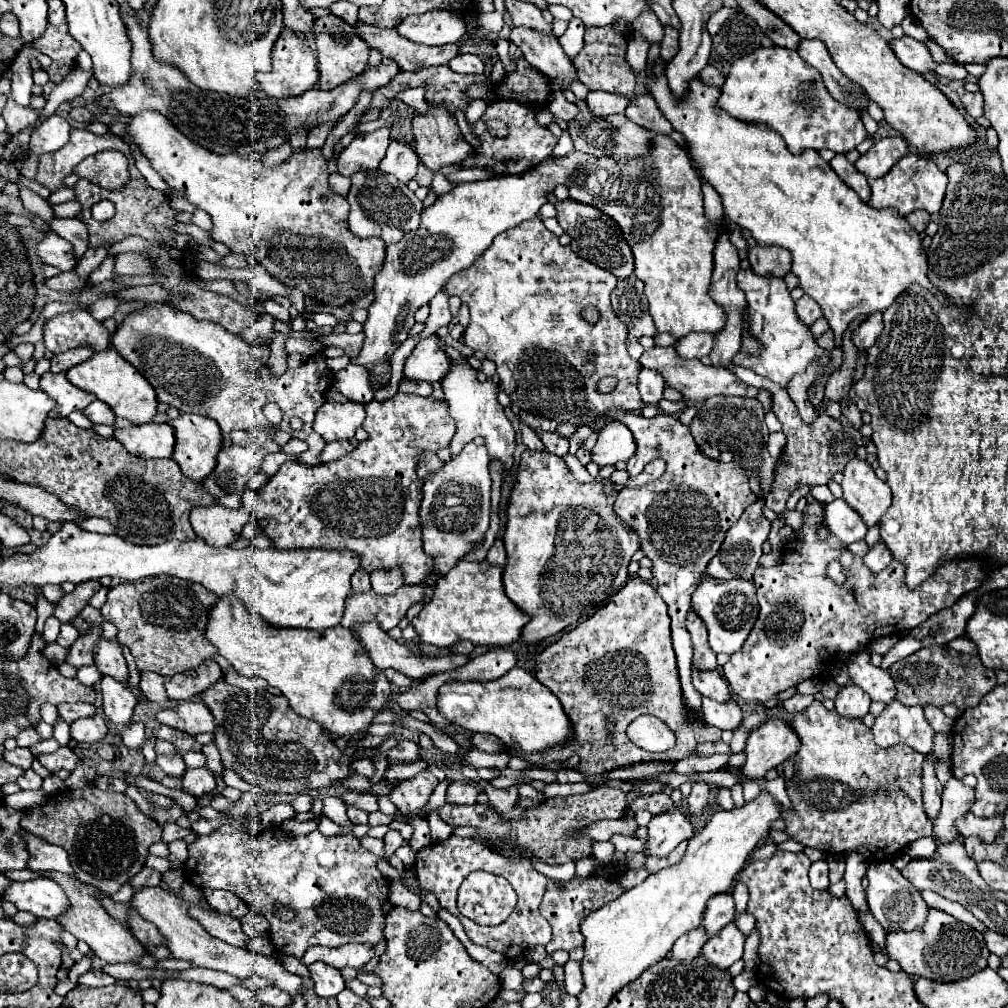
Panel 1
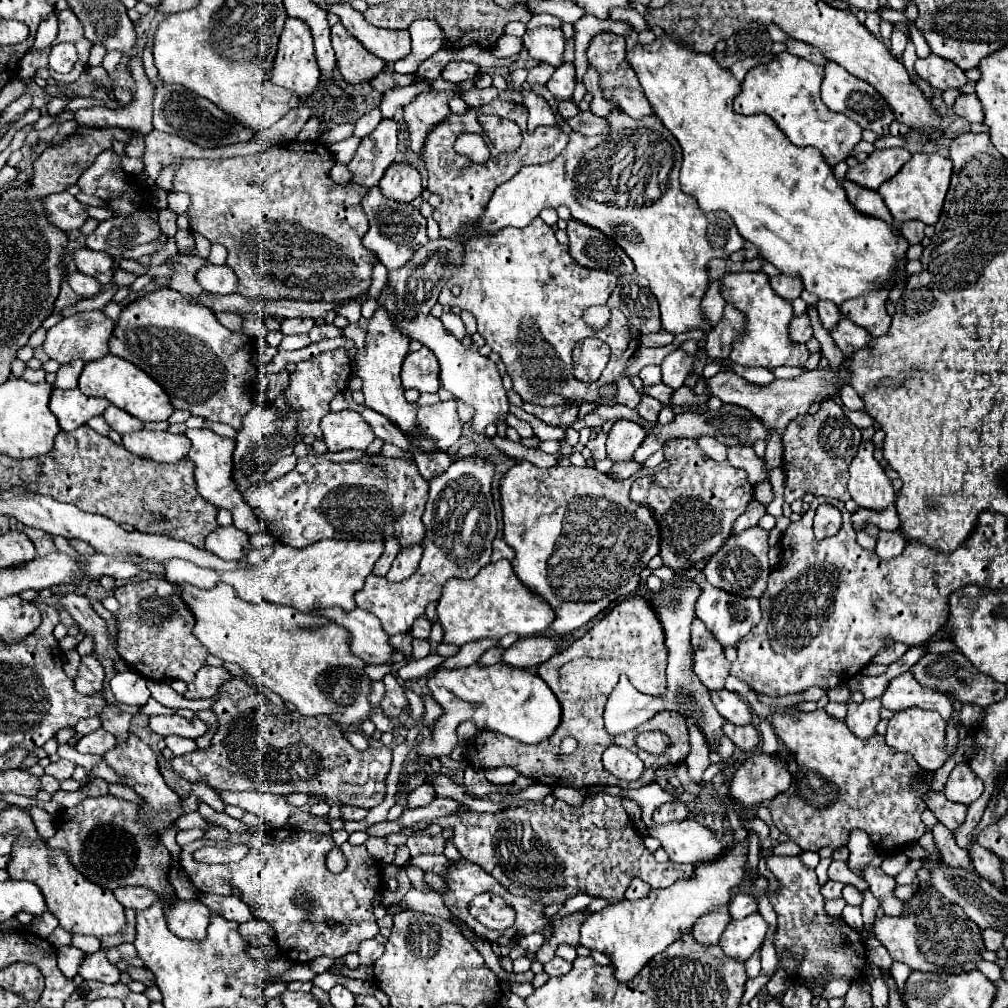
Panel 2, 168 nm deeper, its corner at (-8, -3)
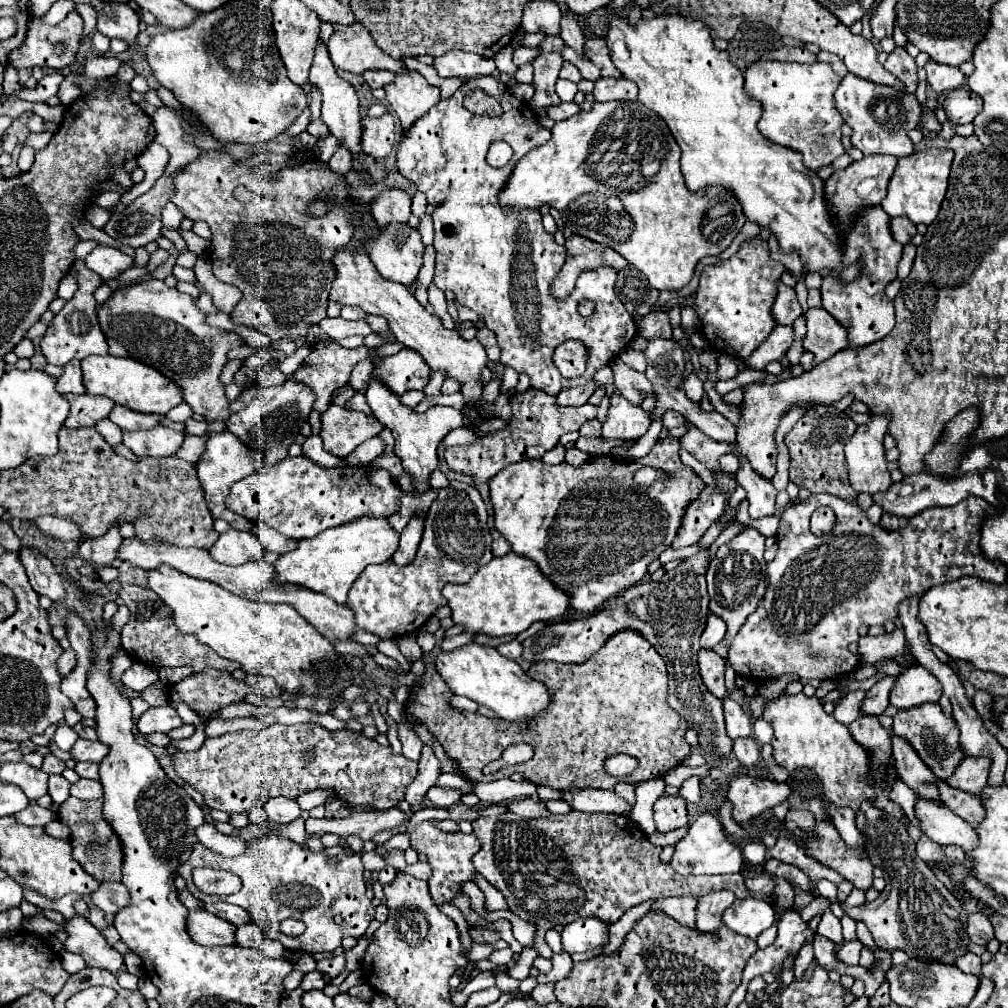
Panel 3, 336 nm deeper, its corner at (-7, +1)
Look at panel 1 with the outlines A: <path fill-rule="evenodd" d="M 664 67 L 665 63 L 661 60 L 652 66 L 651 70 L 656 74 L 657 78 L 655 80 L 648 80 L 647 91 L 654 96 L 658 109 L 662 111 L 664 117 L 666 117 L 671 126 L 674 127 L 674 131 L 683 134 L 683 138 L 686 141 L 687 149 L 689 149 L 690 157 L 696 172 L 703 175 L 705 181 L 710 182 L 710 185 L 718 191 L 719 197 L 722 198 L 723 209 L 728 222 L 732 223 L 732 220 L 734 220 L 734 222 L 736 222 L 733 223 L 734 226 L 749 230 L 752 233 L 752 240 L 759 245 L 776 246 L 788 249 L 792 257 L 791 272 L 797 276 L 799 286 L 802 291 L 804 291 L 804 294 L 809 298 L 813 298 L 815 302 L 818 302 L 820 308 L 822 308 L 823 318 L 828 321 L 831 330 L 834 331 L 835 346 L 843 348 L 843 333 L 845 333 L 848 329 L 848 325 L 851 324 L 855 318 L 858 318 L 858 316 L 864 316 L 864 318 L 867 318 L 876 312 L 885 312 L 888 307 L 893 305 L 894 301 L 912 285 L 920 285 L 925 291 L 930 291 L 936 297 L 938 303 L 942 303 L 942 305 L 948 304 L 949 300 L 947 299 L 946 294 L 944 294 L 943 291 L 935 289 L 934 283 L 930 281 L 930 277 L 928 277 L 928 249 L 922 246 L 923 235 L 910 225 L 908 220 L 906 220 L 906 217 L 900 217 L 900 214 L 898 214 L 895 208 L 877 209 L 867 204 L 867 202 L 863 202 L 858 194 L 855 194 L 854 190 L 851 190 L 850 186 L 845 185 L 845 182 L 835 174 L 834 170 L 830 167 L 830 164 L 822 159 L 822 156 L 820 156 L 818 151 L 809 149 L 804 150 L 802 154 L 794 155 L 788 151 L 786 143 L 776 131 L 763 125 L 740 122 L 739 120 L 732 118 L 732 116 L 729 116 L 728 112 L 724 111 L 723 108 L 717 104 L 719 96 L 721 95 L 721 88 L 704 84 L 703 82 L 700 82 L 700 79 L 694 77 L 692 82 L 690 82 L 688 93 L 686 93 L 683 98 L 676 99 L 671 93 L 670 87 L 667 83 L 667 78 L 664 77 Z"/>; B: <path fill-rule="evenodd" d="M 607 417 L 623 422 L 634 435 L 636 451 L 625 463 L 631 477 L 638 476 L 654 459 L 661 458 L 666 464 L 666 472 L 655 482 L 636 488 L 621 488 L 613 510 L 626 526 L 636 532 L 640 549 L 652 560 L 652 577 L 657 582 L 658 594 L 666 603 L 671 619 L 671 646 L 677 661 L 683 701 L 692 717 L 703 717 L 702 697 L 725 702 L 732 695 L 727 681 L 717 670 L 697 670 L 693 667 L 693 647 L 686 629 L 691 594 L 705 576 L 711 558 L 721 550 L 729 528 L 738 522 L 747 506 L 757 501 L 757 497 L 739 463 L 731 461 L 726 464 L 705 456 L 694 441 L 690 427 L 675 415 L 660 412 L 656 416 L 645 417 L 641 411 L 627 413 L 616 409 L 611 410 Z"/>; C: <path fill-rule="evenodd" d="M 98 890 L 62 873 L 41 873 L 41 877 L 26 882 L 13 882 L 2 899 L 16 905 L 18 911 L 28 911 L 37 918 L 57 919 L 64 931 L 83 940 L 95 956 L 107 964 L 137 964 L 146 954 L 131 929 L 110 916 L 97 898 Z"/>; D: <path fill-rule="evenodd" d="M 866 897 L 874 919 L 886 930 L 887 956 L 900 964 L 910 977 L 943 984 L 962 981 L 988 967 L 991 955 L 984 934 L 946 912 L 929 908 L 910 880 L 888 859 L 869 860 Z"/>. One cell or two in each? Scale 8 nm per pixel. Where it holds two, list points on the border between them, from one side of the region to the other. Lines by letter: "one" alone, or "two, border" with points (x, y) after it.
A: one
B: two, border (693, 667), (690, 673), (691, 683), (702, 696)
C: two, border (41, 877), (46, 876), (53, 879), (61, 887), (69, 900), (70, 907), (57, 919)
D: two, border (929, 908), (925, 921), (919, 927), (911, 931), (897, 929), (887, 933)

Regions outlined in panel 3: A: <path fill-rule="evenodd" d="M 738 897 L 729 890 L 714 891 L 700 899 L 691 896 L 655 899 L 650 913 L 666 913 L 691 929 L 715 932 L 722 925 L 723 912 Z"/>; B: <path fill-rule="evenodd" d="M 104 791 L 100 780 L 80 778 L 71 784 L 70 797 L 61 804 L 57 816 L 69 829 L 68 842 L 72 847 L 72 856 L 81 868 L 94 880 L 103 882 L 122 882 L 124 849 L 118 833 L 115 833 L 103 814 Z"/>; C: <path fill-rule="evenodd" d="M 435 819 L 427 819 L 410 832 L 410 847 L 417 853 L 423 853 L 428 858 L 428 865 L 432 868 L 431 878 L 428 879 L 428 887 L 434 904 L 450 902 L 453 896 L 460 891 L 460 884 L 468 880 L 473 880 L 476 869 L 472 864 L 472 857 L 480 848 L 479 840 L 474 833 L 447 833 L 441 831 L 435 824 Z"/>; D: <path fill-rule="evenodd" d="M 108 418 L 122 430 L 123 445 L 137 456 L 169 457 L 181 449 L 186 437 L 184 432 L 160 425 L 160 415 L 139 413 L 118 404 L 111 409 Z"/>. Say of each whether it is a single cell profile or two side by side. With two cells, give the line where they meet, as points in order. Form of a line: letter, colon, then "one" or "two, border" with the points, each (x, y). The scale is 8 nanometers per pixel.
A: two, border (698, 899), (694, 908), (696, 928)
B: two, border (70, 796), (82, 799), (103, 798)
C: one
D: two, border (158, 424), (151, 428), (122, 430)

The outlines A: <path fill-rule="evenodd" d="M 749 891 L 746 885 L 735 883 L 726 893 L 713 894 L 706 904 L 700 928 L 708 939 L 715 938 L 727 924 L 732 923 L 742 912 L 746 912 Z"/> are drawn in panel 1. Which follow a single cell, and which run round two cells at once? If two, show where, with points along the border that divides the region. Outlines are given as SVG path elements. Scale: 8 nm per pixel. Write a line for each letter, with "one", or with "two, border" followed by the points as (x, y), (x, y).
A: two, border (731, 890), (734, 904), (735, 917)

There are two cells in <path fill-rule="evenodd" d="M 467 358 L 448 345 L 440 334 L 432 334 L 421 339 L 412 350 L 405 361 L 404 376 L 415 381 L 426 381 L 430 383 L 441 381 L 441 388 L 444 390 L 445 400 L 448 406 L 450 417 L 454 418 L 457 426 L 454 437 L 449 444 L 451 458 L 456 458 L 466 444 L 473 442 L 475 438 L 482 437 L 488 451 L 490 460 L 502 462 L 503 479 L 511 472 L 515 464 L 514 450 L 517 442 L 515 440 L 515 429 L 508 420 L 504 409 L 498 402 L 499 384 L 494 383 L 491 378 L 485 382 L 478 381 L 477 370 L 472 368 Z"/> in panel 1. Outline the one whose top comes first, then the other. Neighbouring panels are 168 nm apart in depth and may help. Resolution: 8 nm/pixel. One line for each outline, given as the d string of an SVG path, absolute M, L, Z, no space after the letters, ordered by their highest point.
M437 333L421 339L405 361L404 376L430 383L442 381L451 369L451 358L448 357L445 346L444 338Z
M448 345L444 349L451 358L451 369L447 371L447 376L442 378L441 388L444 390L450 417L454 418L455 426L457 426L449 444L451 458L458 457L466 444L473 442L472 440L475 438L482 437L490 460L502 462L502 466L504 466L502 476L505 479L515 464L514 450L516 450L517 442L515 429L512 428L511 421L504 414L505 408L498 402L499 384L494 383L491 378L485 382L478 381L477 370L468 364L467 358Z

